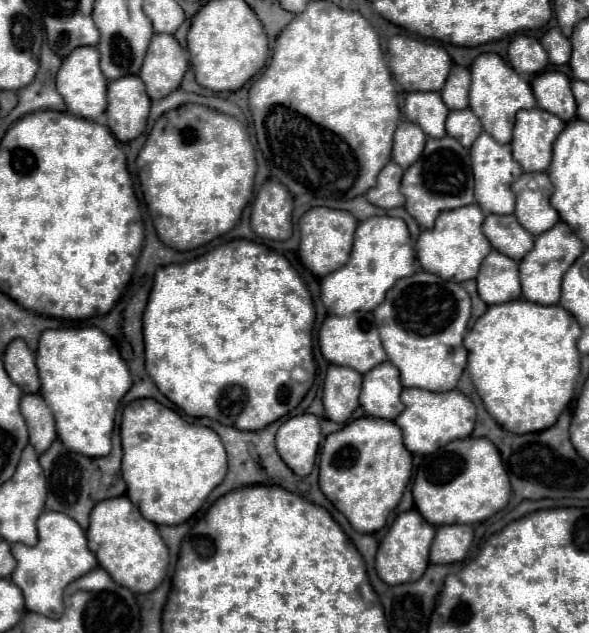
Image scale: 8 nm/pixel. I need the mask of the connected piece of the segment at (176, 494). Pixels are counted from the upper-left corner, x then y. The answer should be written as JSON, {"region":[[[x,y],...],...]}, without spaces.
{"region":[[[137,399],[129,403],[121,419],[121,443],[123,443],[123,479],[127,481],[127,497],[139,507],[143,517],[157,525],[179,525],[195,515],[207,495],[225,479],[227,455],[219,435],[211,427],[187,423],[173,409],[157,403],[155,399]]]}

